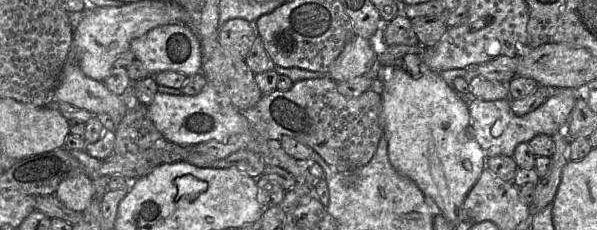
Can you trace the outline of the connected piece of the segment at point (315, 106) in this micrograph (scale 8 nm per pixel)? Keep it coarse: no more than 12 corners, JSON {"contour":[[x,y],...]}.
{"contour":[[330,76],[241,112],[261,138],[289,136],[341,173],[372,159],[381,95]]}

